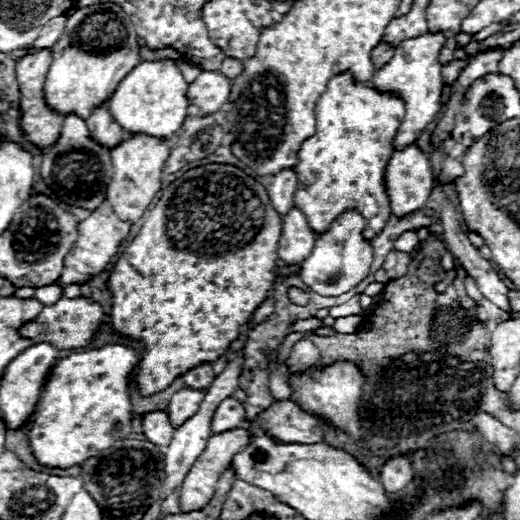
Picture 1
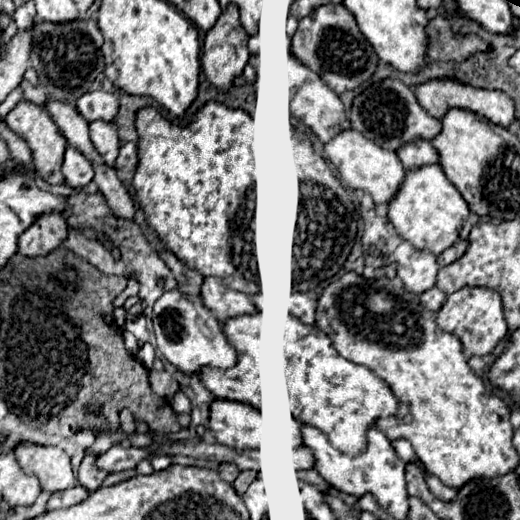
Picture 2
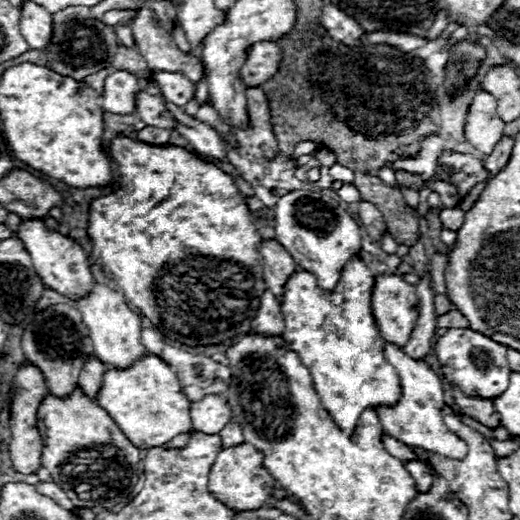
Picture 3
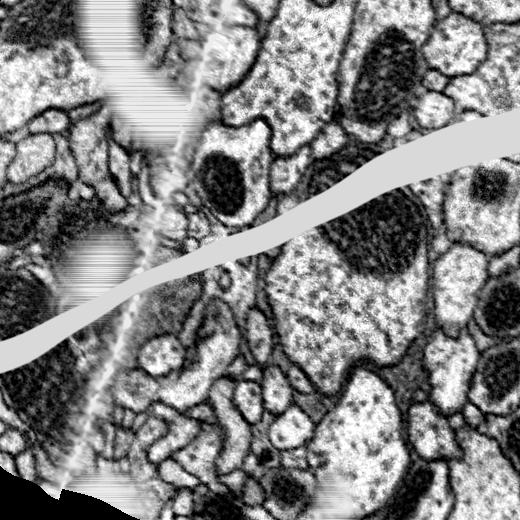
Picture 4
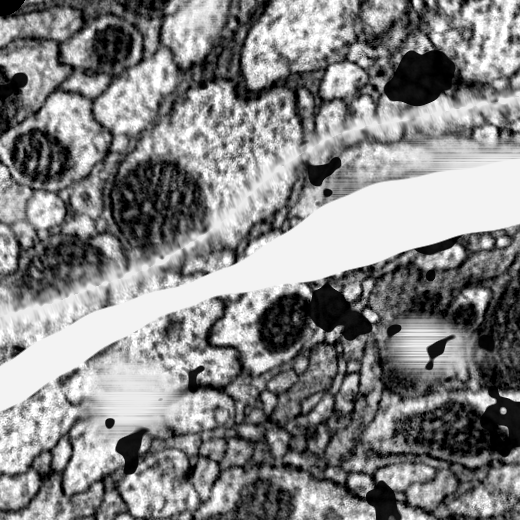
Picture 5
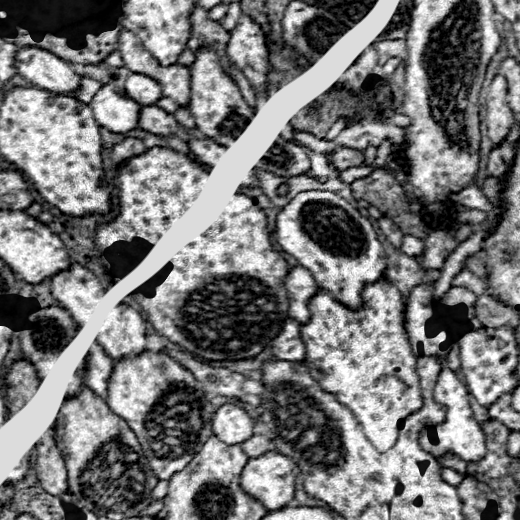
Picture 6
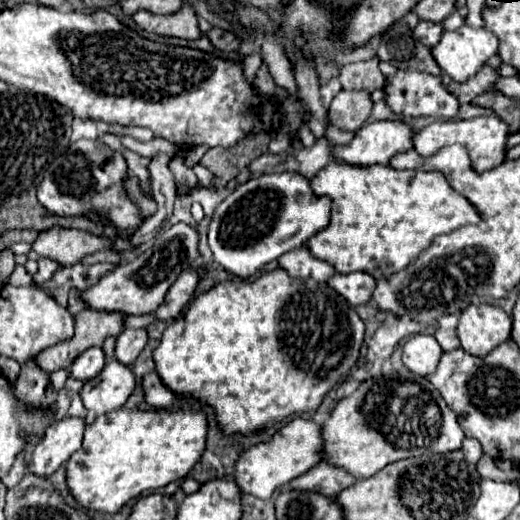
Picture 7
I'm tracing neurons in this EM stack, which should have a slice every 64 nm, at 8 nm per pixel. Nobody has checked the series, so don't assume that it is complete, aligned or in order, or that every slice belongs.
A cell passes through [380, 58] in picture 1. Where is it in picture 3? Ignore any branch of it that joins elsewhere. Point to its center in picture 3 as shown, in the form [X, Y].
[394, 448]

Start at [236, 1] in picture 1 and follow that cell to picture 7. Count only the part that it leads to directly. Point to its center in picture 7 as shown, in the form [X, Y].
[482, 328]

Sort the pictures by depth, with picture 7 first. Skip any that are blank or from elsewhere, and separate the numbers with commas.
7, 6, 5, 4, 3, 2, 1

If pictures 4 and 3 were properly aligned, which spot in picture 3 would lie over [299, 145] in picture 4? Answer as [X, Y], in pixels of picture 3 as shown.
[290, 298]

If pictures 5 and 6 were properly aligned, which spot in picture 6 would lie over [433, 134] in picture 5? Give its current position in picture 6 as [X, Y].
[177, 34]

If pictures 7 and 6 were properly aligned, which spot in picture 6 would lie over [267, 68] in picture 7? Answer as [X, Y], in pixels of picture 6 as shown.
[486, 218]

